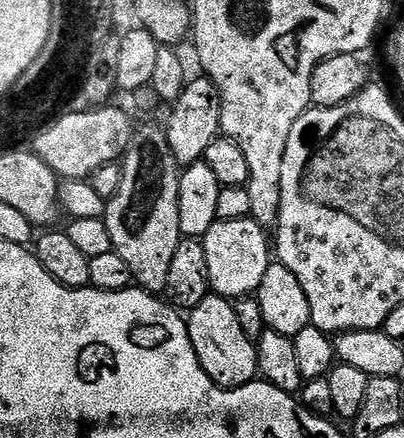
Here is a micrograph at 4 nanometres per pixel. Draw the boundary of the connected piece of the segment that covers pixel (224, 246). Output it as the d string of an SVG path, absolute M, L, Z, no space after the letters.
M250 217L246 219L216 219L214 225L209 229L209 233L205 233L201 238L205 245L205 261L209 265L209 281L212 292L232 301L254 296L261 285L261 277L265 277L265 269L269 269L269 265L273 261L273 247L264 227Z

